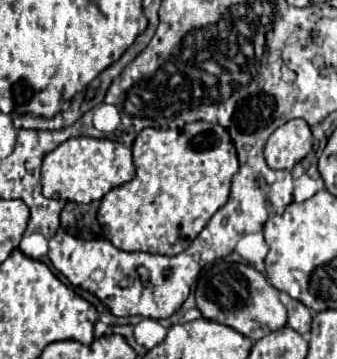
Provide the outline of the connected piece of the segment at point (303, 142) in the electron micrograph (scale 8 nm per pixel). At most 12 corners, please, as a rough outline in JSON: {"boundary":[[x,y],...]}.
{"boundary":[[305,119],[271,133],[271,169],[293,169],[313,147]]}

